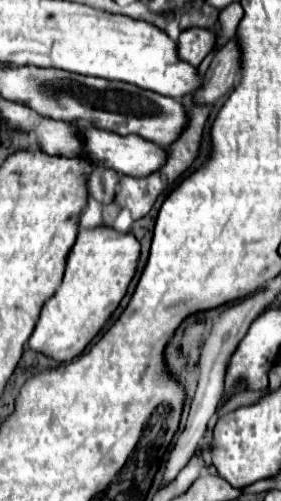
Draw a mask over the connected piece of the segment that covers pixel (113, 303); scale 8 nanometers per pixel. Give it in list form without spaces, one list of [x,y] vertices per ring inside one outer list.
[[[103,224],[81,230],[77,236],[77,244],[69,254],[63,284],[43,304],[27,346],[59,362],[77,358],[121,304],[137,272],[139,256],[141,244],[129,232],[117,232]]]

